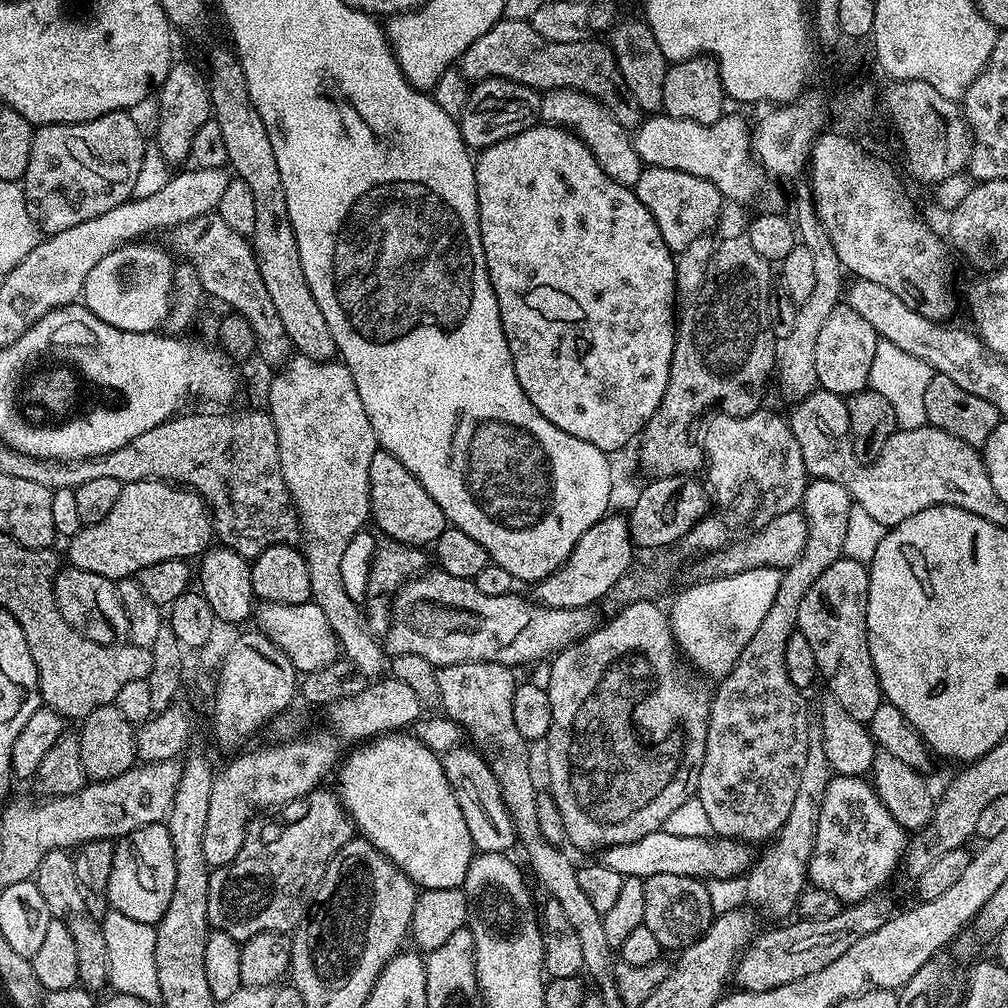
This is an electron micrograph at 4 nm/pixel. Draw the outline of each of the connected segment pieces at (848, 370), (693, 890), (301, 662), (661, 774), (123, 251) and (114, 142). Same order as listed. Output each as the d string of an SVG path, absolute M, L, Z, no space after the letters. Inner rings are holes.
M847 302L837 304L834 310L830 310L830 318L826 318L818 333L818 346L814 346L814 370L818 370L817 385L843 398L865 391L869 387L875 347L880 340L874 326L870 326L870 322L866 322L866 318L858 314L858 310L851 308Z
M654 874L645 879L646 914L644 925L646 930L658 938L661 949L676 948L683 950L712 925L714 913L708 897L708 886L703 879L682 874Z
M265 604L259 605L254 620L257 620L259 631L270 637L287 656L297 673L313 672L330 666L341 655L340 644L334 630L322 614L322 606L307 604ZM260 612L260 613L259 613Z
M636 598L625 603L624 609L609 624L604 624L601 628L600 625L593 627L587 636L580 637L575 644L569 644L550 660L552 669L548 672L548 680L546 679L550 698L550 730L546 737L546 745L548 744L546 788L558 806L558 814L562 814L562 826L566 830L568 844L571 847L603 850L615 844L629 844L651 832L659 832L663 829L666 818L670 818L670 814L674 814L674 810L678 810L682 802L691 800L696 795L698 774L702 770L702 758L706 754L710 688L703 684L705 683L703 679L692 680L693 673L678 659L669 613L665 609L663 612L658 605L651 604L648 600L650 599Z
M133 242L116 248L98 266L90 277L90 307L102 322L118 330L154 332L163 325L168 309L172 306L174 287L174 260L167 251L155 248L148 242Z
M128 110L111 112L77 124L41 124L33 131L30 162L22 183L26 210L41 233L70 230L70 226L78 226L78 222L98 218L98 214L106 214L106 210L114 210L114 206L133 199L140 171L144 168L144 136L132 115Z

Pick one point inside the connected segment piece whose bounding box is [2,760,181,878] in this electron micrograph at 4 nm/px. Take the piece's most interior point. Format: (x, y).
(105, 809)

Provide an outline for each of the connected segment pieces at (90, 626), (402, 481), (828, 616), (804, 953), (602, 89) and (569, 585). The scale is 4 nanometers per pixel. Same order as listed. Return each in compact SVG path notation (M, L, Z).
M64 566L56 573L52 589L62 618L66 618L66 622L70 622L78 634L99 644L129 643L130 624L126 622L126 610L122 610L122 602L113 581L102 578L102 574L90 574L90 570Z
M378 450L370 458L370 502L372 503L371 519L381 529L383 535L389 536L403 544L417 546L435 545L437 538L449 527L448 519L442 514L438 502L426 494L422 482L398 462L389 452Z
M835 560L818 578L798 610L797 629L810 641L814 662L818 662L818 676L828 689L827 695L838 698L850 718L868 724L882 703L882 693L874 662L870 658L870 642L866 626L868 609L868 568L856 560Z
M873 894L865 900L855 901L851 906L841 907L840 912L834 918L826 918L826 922L797 919L796 924L772 926L769 932L761 931L741 951L734 969L735 979L740 979L739 987L743 991L761 992L786 986L810 974L818 974L818 970L830 966L834 958L842 958L842 954L846 954L846 950L850 950L850 946L854 946L858 938L878 930L878 926L885 924L893 914L894 907L884 894Z
M502 18L490 30L486 30L486 34L482 34L482 38L478 38L478 42L474 42L474 46L466 49L462 57L463 64L462 75L469 82L490 80L493 76L497 76L503 80L513 80L537 90L554 87L573 88L579 92L584 91L588 96L593 96L626 129L635 129L642 119L640 107L637 106L630 94L630 86L626 86L626 82L622 78L612 49L608 47L607 43L600 41L599 44L596 38L578 42L550 42L546 38L542 38L542 34L535 32L529 21L514 22Z
M605 514L594 526L590 526L590 530L578 538L564 564L535 585L535 603L545 608L592 608L607 592L615 589L617 581L631 569L628 567L632 564L634 545L627 519L623 515L612 515Z

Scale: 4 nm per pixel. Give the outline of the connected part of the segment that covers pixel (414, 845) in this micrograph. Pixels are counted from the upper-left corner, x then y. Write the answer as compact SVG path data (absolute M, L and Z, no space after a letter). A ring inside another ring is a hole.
M377 737L361 745L360 750L343 757L338 768L340 803L351 816L355 831L369 840L383 856L393 860L413 884L421 889L459 888L474 855L470 830L466 830L466 818L462 818L462 810L458 806L458 798L454 798L454 790L450 790L450 782L446 782L440 756L415 737L402 737Z

